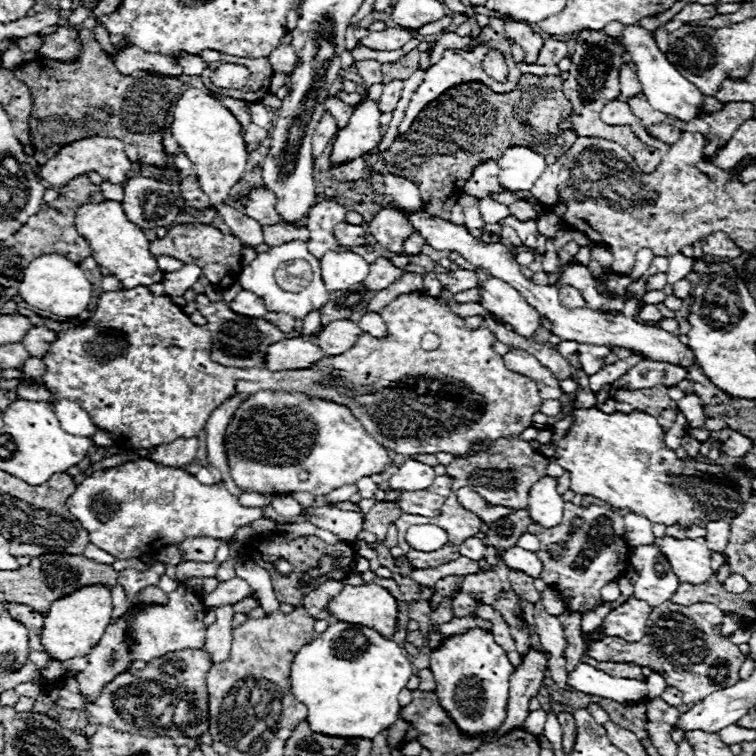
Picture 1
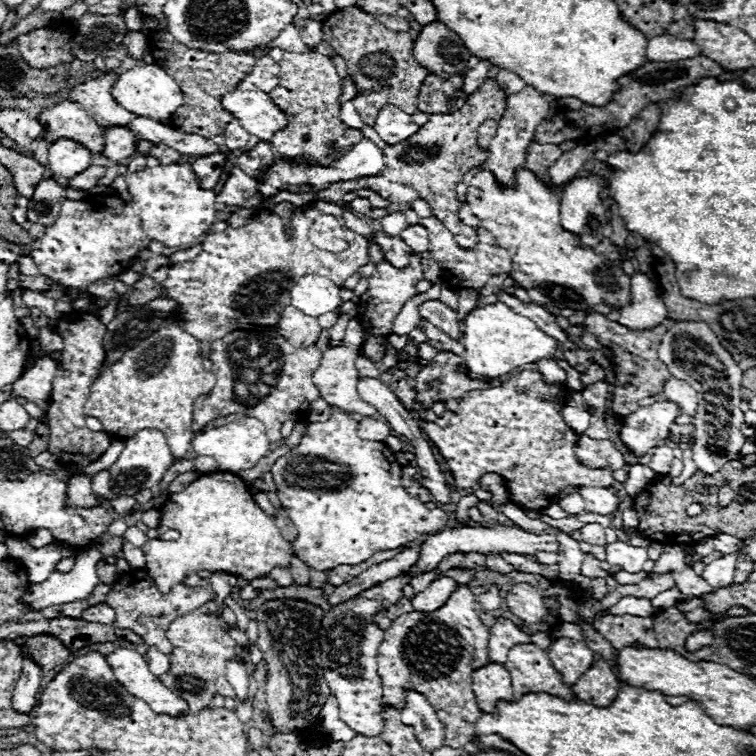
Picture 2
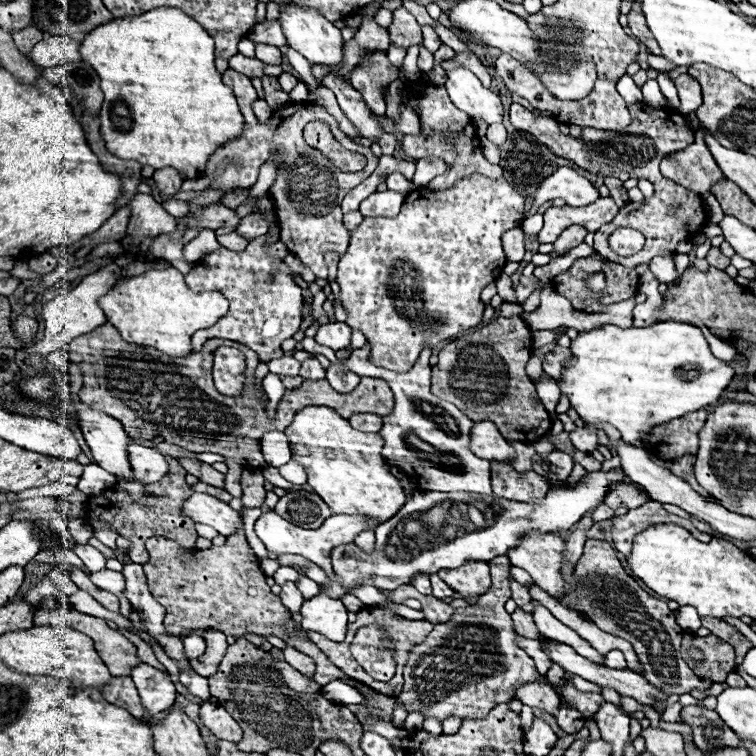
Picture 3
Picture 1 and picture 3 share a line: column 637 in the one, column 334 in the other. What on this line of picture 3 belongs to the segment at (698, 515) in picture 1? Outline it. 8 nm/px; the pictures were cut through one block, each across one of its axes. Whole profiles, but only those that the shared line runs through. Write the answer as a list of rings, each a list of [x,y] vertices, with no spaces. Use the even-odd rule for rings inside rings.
[[[308,406],[308,408],[302,408],[300,412],[296,412],[292,424],[284,430],[284,434],[290,444],[292,460],[296,460],[298,464],[304,466],[304,470],[308,474],[308,484],[330,506],[332,514],[360,512],[366,516],[376,516],[376,520],[384,522],[384,520],[390,520],[404,506],[406,494],[404,494],[398,478],[394,478],[386,470],[386,462],[380,456],[380,448],[384,446],[384,440],[378,432],[354,430],[348,420],[344,420],[340,414],[336,414],[328,406]]]

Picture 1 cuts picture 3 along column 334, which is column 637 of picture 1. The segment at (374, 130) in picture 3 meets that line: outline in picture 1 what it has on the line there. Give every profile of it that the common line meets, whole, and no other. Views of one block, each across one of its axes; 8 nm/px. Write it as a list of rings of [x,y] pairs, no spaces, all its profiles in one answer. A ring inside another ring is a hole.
[[[622,66],[622,70],[620,70],[620,90],[622,90],[624,100],[630,100],[638,92],[642,92],[640,88],[642,88],[642,84],[640,84],[636,72],[630,70],[628,66]]]

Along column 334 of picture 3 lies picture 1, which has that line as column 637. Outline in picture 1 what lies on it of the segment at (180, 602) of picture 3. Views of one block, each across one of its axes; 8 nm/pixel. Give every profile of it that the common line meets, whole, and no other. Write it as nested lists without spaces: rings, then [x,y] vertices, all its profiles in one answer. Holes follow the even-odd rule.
[[[596,662],[596,668],[614,676],[614,678],[636,678],[642,680],[642,668],[636,664],[626,664],[626,662]]]

